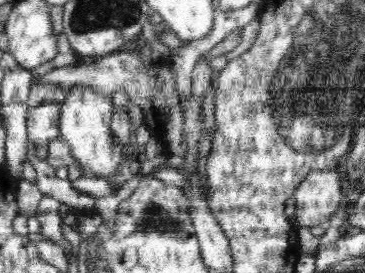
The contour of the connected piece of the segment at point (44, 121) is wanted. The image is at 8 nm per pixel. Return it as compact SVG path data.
M42 103L30 108L27 118L27 136L33 144L48 144L60 136L58 123L61 117L61 105Z

